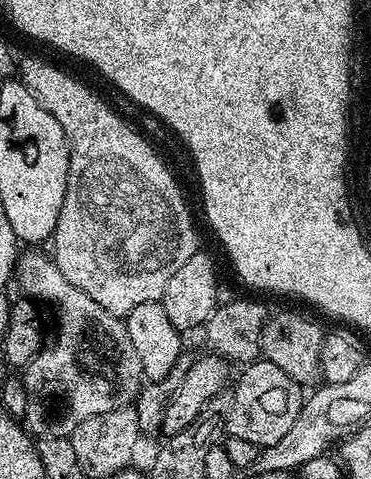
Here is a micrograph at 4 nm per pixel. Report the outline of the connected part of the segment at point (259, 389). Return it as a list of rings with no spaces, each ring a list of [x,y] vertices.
[[[258,359],[244,366],[237,386],[231,392],[229,412],[225,414],[225,428],[228,436],[235,439],[247,439],[247,443],[255,443],[264,447],[283,439],[283,435],[291,423],[299,415],[303,404],[303,389],[287,375],[287,371],[279,371],[275,363]]]

